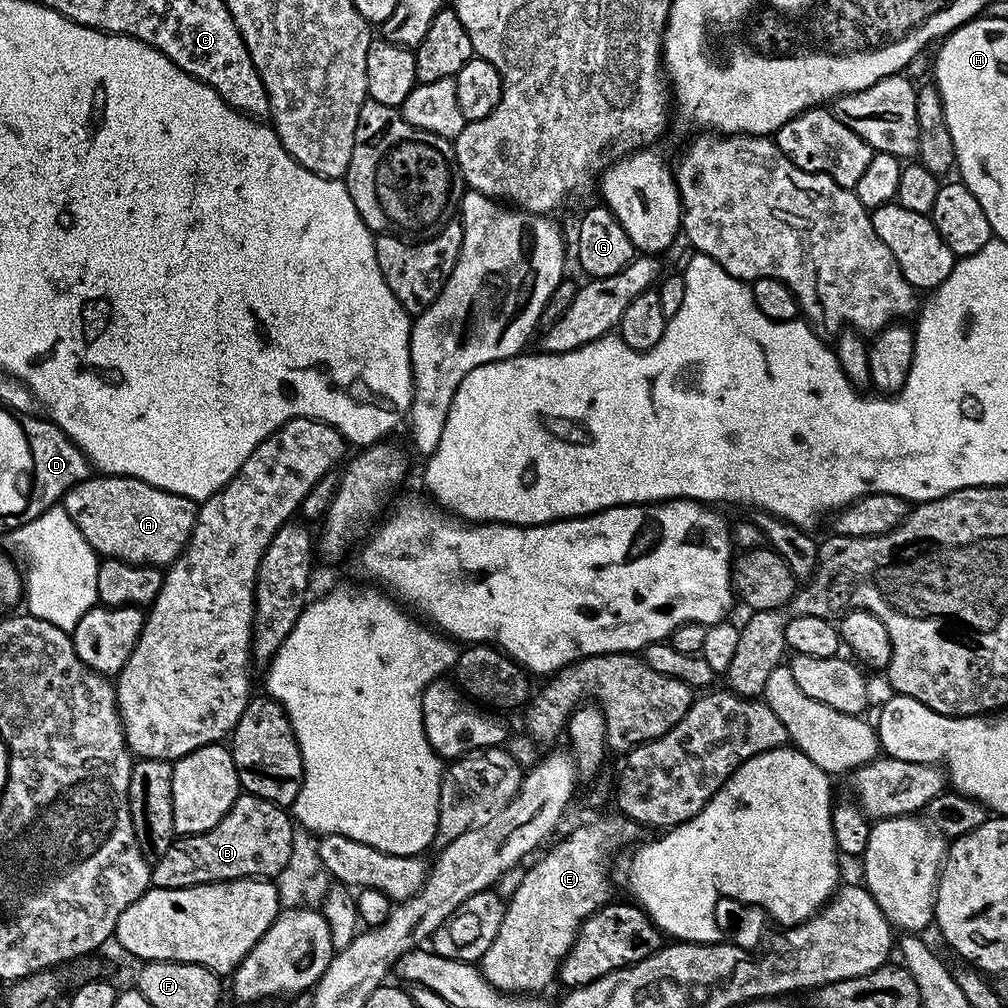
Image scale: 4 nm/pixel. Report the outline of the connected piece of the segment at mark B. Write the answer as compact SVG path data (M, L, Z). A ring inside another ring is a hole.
M241 794L230 806L230 810L222 818L222 822L218 822L218 826L193 836L182 836L172 841L172 845L166 850L166 854L162 854L151 865L151 887L186 888L229 880L276 878L290 860L293 825L293 819L285 809L257 796Z

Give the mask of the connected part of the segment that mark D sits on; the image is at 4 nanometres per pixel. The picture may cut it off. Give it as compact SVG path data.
M28 414L23 417L22 423L26 442L30 442L32 490L28 493L28 499L32 502L32 508L26 508L28 509L28 516L19 512L14 517L17 525L30 522L46 510L57 507L73 486L89 479L94 472L92 463L84 457L80 447L53 420L40 414Z

